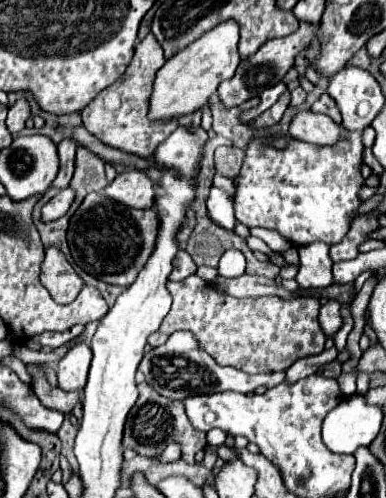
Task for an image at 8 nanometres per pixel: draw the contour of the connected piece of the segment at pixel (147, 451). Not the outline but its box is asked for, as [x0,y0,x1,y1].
[124,383,206,465]

